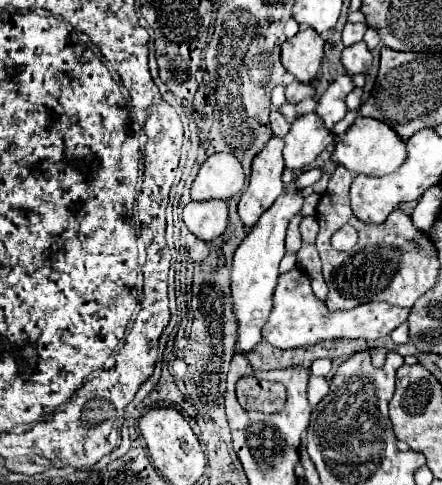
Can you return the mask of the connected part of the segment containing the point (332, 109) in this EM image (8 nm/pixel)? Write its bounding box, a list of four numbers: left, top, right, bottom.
[316,75,354,129]

